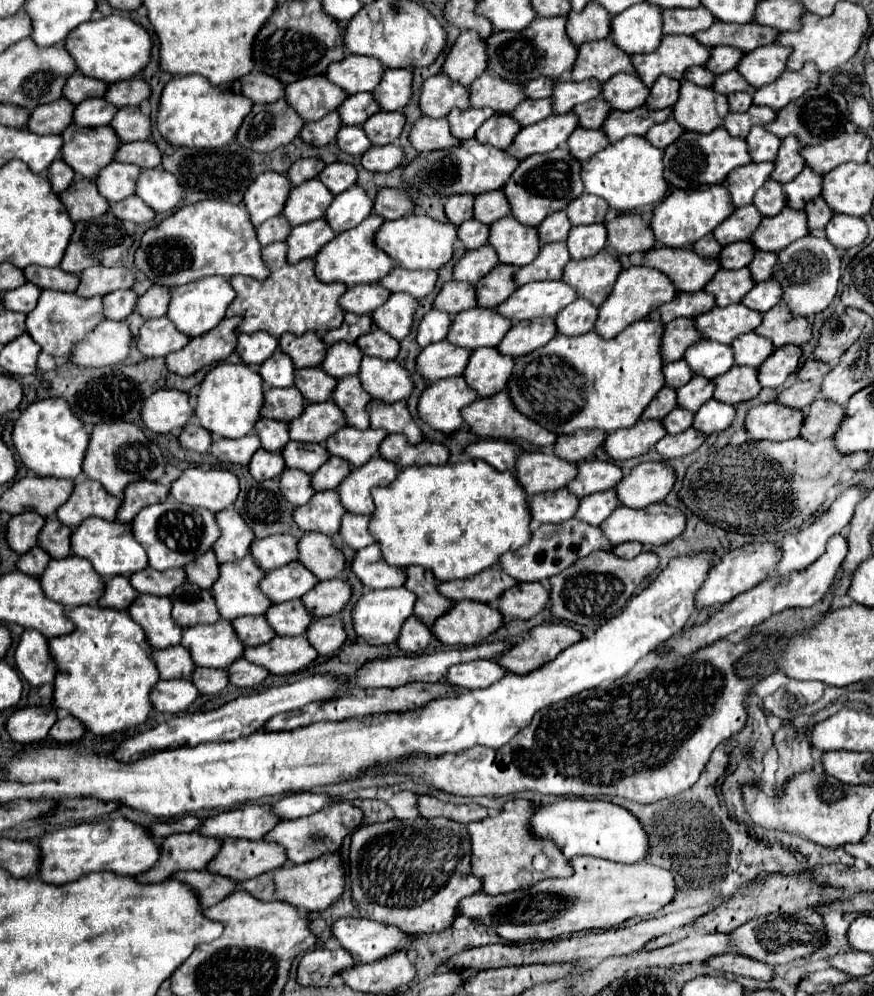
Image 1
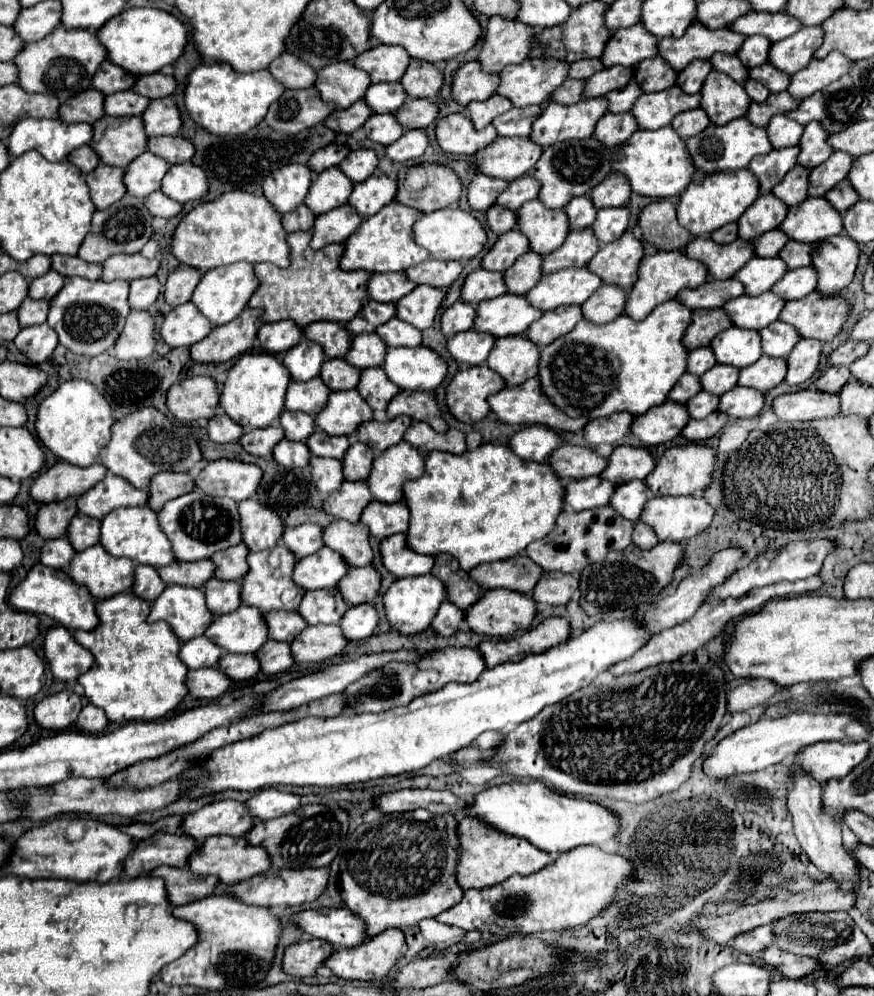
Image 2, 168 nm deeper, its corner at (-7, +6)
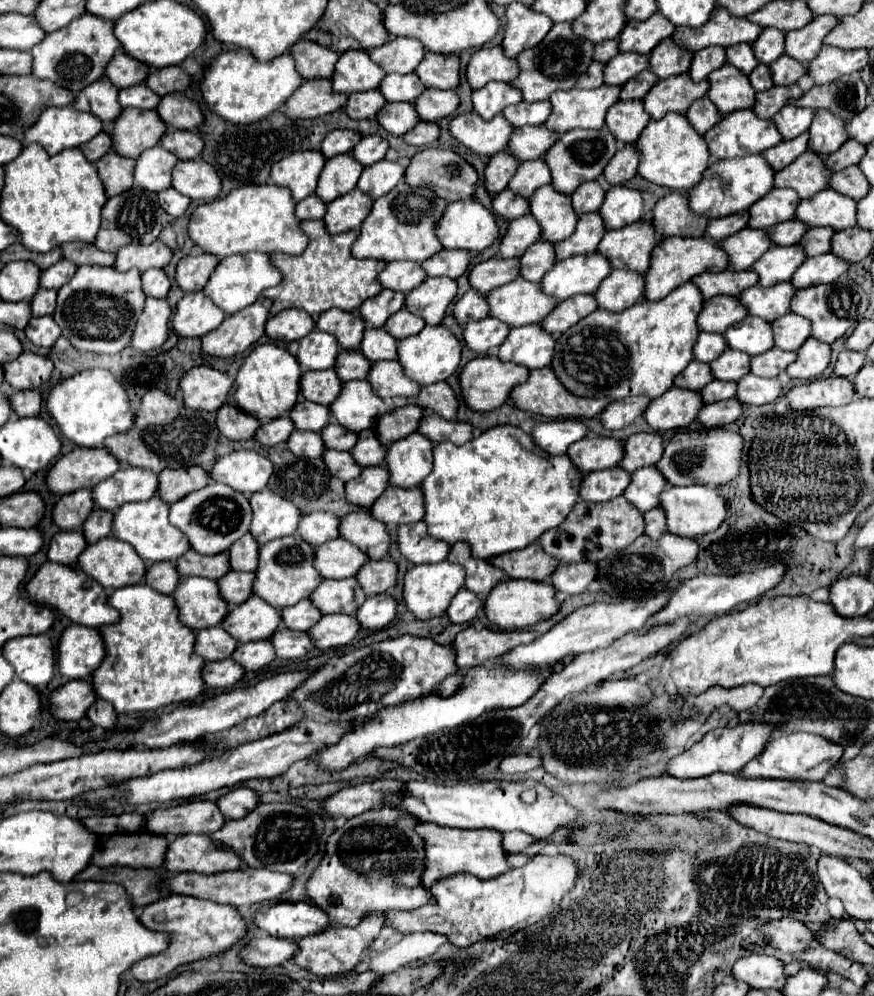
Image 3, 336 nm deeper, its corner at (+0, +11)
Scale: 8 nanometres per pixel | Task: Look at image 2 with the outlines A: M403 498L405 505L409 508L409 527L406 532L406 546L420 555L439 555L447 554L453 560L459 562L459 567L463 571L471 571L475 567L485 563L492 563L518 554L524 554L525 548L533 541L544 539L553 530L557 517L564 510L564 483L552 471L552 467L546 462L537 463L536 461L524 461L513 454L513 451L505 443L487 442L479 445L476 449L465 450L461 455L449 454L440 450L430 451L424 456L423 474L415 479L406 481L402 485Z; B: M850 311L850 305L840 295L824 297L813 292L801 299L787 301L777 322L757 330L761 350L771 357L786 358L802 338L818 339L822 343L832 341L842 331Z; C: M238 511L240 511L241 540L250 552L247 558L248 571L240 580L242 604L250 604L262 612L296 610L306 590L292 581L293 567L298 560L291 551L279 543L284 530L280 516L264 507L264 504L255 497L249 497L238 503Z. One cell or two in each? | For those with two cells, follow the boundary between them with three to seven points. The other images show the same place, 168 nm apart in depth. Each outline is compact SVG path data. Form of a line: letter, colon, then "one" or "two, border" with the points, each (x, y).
A: one
B: two, border (777, 320), (791, 325), (802, 337)
C: two, border (279, 543), (270, 548), (250, 552)

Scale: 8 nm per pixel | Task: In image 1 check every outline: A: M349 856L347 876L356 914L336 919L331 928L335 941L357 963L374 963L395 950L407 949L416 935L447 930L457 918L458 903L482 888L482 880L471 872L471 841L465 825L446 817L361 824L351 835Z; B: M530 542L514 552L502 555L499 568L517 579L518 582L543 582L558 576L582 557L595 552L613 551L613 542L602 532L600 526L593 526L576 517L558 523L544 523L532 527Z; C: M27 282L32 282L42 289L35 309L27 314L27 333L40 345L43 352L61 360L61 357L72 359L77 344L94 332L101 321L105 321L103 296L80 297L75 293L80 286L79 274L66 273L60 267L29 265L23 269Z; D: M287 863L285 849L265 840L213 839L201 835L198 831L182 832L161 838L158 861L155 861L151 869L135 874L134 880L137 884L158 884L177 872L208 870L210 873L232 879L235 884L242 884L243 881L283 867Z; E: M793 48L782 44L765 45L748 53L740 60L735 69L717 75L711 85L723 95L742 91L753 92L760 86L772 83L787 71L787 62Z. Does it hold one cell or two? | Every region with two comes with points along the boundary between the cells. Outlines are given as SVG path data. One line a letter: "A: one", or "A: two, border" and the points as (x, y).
A: two, border (355, 914), (382, 924), (392, 925), (413, 937)
B: one
C: two, border (42, 290), (52, 289), (74, 292)
D: two, border (221, 839), (220, 846), (205, 866), (206, 869)
E: two, border (736, 69), (745, 79), (755, 88)

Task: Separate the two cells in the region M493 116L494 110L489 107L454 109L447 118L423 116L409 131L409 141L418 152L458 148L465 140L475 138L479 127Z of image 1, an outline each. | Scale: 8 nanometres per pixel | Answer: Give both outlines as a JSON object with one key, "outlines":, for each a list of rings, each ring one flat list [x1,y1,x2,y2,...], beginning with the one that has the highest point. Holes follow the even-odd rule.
{"outlines":[[[486,108,454,109,447,115,451,132,461,141,475,138,476,131,487,119,494,116,494,110]],[[423,116,413,125,409,131,409,141,418,152,458,148,463,143,454,137,447,118,427,116]]]}

